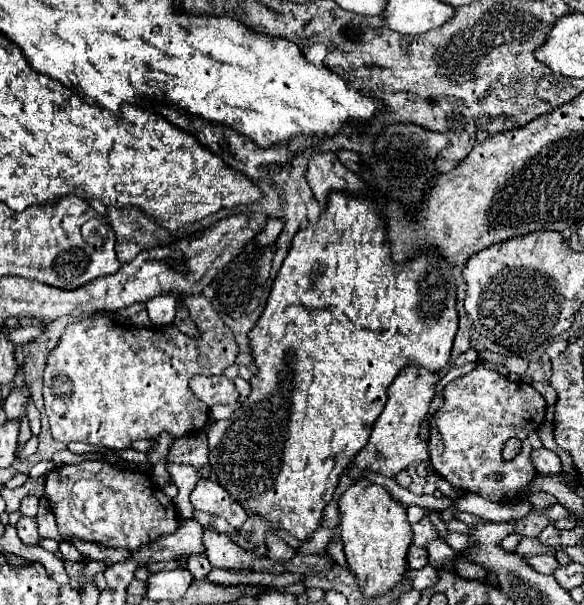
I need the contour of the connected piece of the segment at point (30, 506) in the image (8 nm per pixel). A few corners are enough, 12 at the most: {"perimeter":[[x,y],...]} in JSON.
{"perimeter":[[23,498],[19,512],[35,518],[37,498]]}

